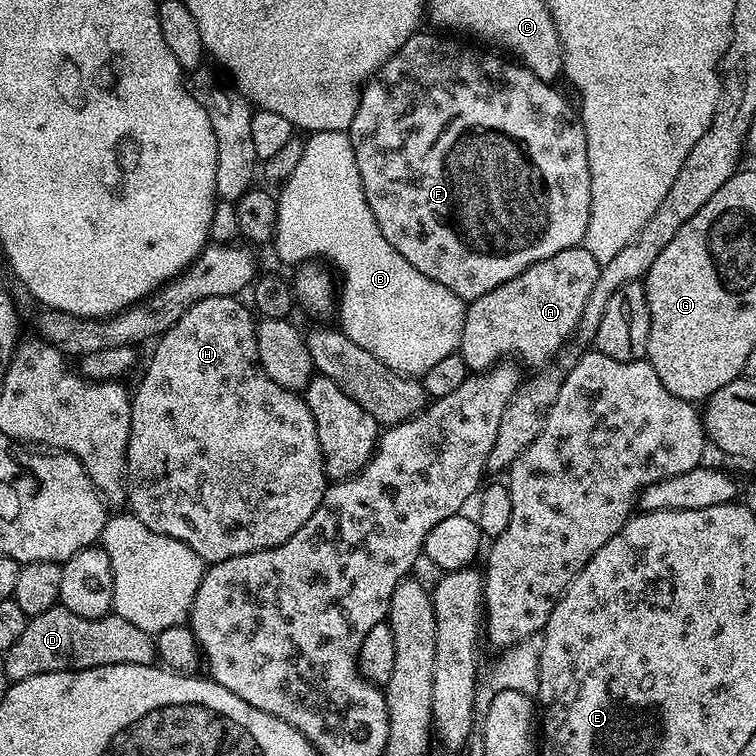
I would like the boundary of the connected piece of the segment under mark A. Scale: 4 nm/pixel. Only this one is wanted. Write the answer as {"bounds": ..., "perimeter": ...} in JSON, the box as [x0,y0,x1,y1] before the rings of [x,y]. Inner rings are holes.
{"bounds":[458,246,599,373],"perimeter":[[[583,246],[558,250],[542,262],[534,262],[510,282],[502,282],[465,307],[458,354],[473,373],[487,372],[505,358],[529,364],[532,370],[551,365],[548,363],[563,350],[564,343],[573,339],[599,273],[599,262]]]}

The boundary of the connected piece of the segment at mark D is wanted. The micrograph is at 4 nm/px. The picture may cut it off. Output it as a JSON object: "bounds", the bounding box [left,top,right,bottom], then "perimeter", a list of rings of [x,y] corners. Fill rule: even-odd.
{"bounds":[2,606,157,681],"perimeter":[[[63,606],[46,610],[31,617],[18,642],[3,653],[2,667],[9,681],[34,678],[38,674],[77,672],[87,668],[101,668],[115,664],[147,664],[157,659],[153,633],[138,630],[134,622],[115,614],[99,616],[91,620],[82,618]]]}

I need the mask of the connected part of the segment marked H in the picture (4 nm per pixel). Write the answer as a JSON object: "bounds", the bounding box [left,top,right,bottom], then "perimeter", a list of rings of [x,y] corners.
{"bounds":[126,296,330,565],"perimeter":[[[219,296],[218,298],[202,298],[170,330],[155,341],[156,349],[148,360],[148,369],[140,380],[136,392],[131,393],[132,421],[130,422],[130,438],[128,439],[128,458],[126,461],[126,504],[133,516],[142,522],[142,526],[150,526],[154,534],[166,534],[170,538],[178,538],[178,542],[186,542],[194,554],[198,554],[209,565],[226,562],[226,558],[234,558],[238,554],[254,554],[258,550],[277,548],[286,538],[290,538],[318,510],[324,492],[328,489],[330,477],[324,471],[324,455],[318,442],[318,426],[314,426],[314,414],[310,414],[310,406],[306,406],[303,395],[291,388],[278,386],[265,374],[258,358],[256,345],[257,321],[252,320],[254,312],[236,296]]]}

